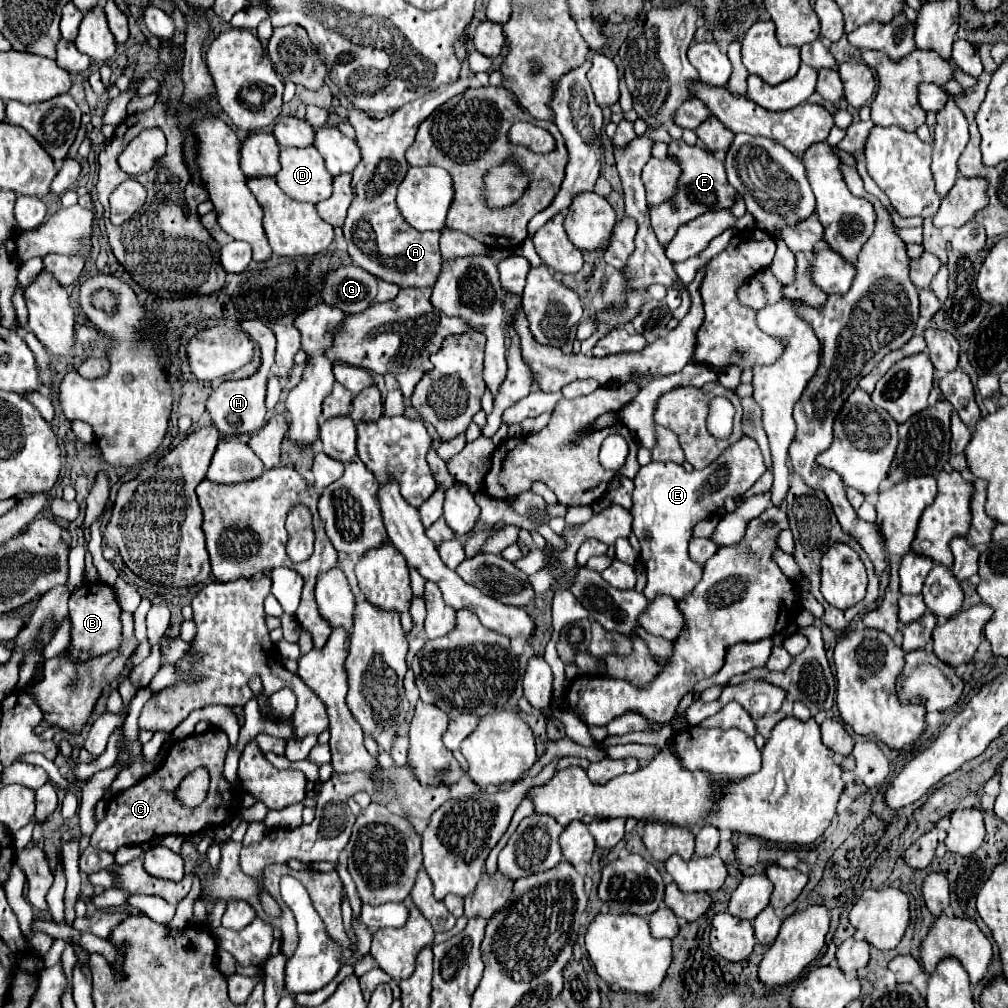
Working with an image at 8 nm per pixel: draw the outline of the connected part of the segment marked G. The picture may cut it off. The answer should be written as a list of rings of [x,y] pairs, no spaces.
[[[342,266],[324,276],[324,302],[346,314],[364,312],[372,302],[392,300],[398,292],[400,286],[384,282],[356,266]]]

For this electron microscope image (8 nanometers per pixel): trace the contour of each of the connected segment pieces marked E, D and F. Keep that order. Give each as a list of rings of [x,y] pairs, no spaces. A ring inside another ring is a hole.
[[[746,434],[702,470],[686,472],[674,462],[650,462],[638,470],[630,514],[634,518],[634,532],[642,546],[640,558],[648,574],[648,584],[644,588],[648,600],[652,600],[656,592],[680,600],[688,590],[692,590],[692,586],[696,586],[702,564],[694,562],[688,554],[688,540],[692,538],[696,522],[724,508],[726,498],[738,498],[744,494],[764,472],[766,464],[758,442]]]
[[[314,146],[282,148],[282,170],[276,176],[282,190],[294,200],[318,204],[332,196],[332,176],[324,166],[324,158]]]
[[[674,140],[668,146],[668,158],[672,158],[682,168],[682,174],[676,184],[676,194],[670,200],[650,208],[652,230],[662,246],[668,244],[672,234],[676,234],[676,230],[682,224],[686,224],[706,212],[728,210],[736,204],[736,198],[738,198],[738,192],[726,180],[724,164],[718,162],[708,150],[698,148],[698,146],[688,146],[684,140]]]

